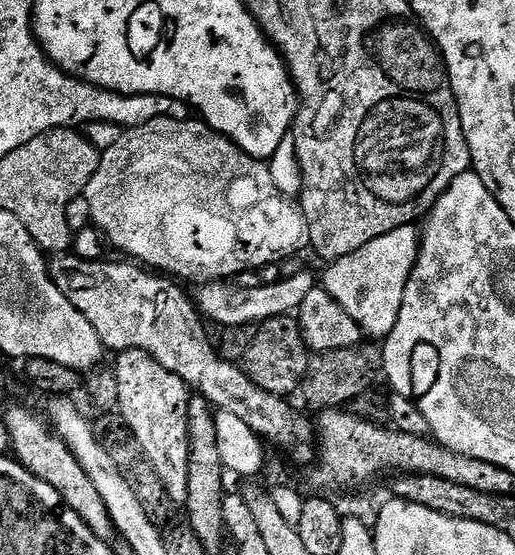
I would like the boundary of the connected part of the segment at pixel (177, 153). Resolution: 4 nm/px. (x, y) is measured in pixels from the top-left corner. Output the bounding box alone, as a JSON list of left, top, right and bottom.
[82,117,309,285]

